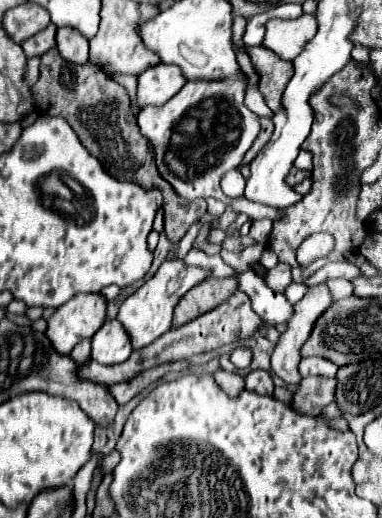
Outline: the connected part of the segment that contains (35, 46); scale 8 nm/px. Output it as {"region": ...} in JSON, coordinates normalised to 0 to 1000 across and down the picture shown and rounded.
{"region":[[[128,48],[123,56],[113,56],[107,64],[76,71],[71,79],[55,83],[60,98],[65,98],[65,110],[81,114],[81,110],[107,110],[113,102],[144,95],[144,64],[149,64],[149,48]]]}

